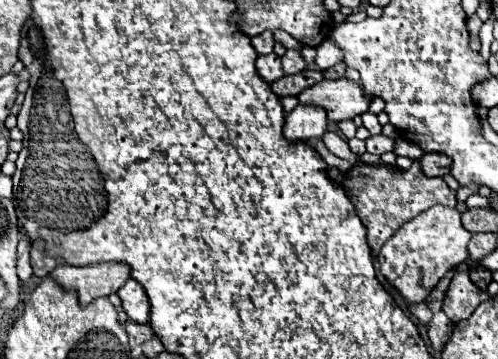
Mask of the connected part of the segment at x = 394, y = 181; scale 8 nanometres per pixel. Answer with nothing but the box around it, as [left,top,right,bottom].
[342,162,456,256]

